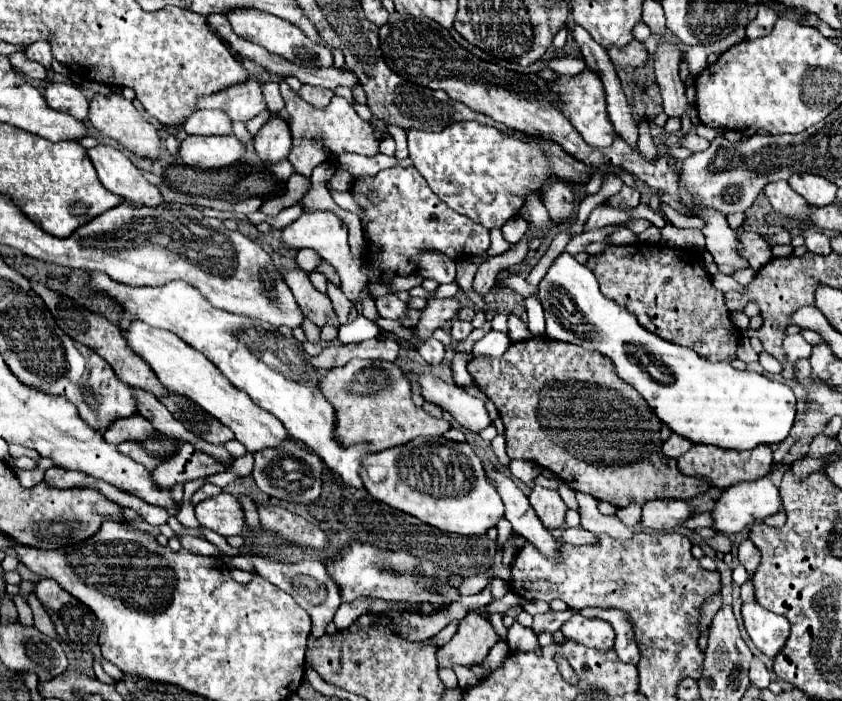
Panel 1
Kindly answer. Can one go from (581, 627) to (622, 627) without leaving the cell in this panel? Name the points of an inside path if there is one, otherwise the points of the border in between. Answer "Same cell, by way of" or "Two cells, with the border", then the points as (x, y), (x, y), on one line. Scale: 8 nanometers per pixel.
Two cells, with the border (579, 611), (586, 618), (599, 618), (612, 625), (615, 632), (615, 646), (613, 649)

